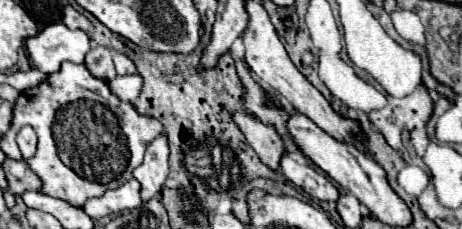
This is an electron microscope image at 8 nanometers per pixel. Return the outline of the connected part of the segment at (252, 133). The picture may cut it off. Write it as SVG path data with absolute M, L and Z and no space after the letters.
M246 112L234 114L234 118L236 118L236 124L240 126L240 130L244 132L248 144L258 154L258 158L270 170L278 172L280 160L282 160L286 148L284 148L284 140L276 132L276 128L270 126L270 124L262 124L260 120L254 120L254 116L250 116Z

